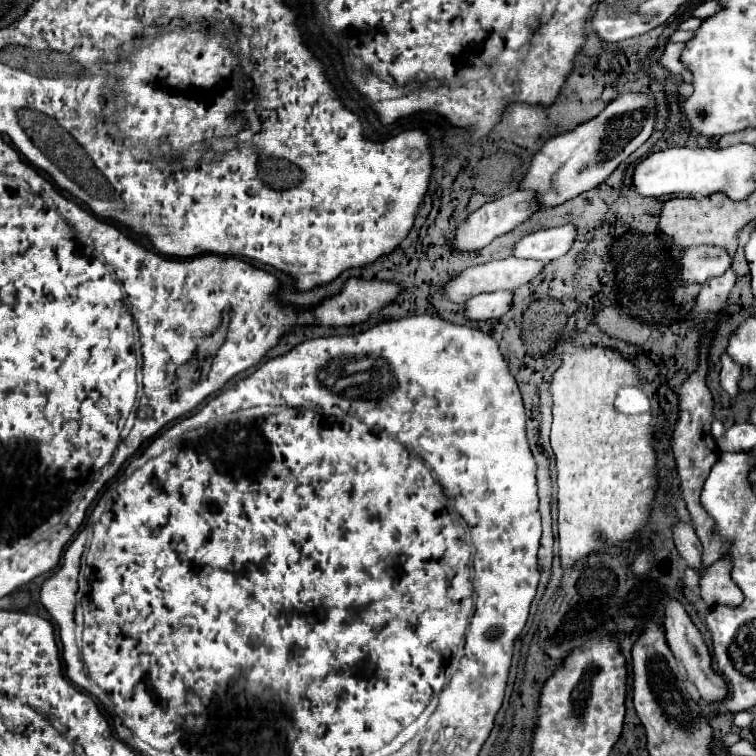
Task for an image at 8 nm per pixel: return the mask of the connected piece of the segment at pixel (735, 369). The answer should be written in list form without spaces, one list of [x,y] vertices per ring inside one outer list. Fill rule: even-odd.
[[[727,354],[721,356],[721,364],[723,364],[723,370],[721,370],[721,380],[719,380],[719,384],[721,384],[721,388],[729,394],[729,398],[735,400],[737,394],[739,394],[737,382],[739,382],[739,378],[741,378],[741,370],[739,370],[739,366],[737,366]]]

